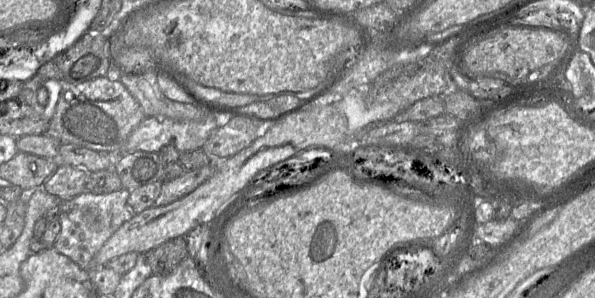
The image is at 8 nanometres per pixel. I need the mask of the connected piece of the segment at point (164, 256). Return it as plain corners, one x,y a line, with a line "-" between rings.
185,237
171,239
144,255
153,275
169,275
188,256
186,239

